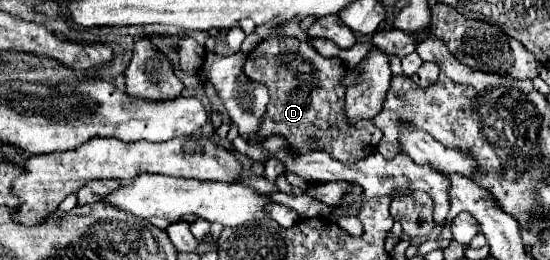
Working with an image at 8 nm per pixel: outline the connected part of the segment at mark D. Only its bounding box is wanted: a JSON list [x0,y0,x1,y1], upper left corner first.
[244,38,382,162]

